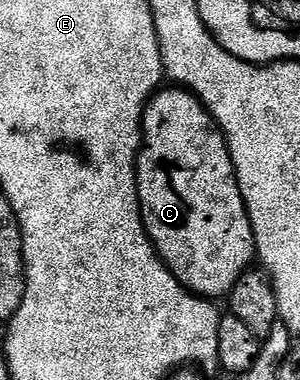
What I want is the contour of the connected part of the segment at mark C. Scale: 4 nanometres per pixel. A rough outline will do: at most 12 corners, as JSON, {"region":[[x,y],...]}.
{"region":[[183,87],[135,166],[160,259],[204,299],[256,260],[231,152]]}

